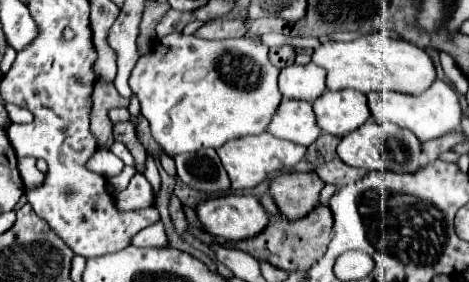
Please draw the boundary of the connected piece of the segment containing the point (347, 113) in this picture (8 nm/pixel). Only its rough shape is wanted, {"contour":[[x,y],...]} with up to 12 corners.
{"contour":[[354,89],[314,101],[324,133],[344,137],[370,119],[368,99]]}

